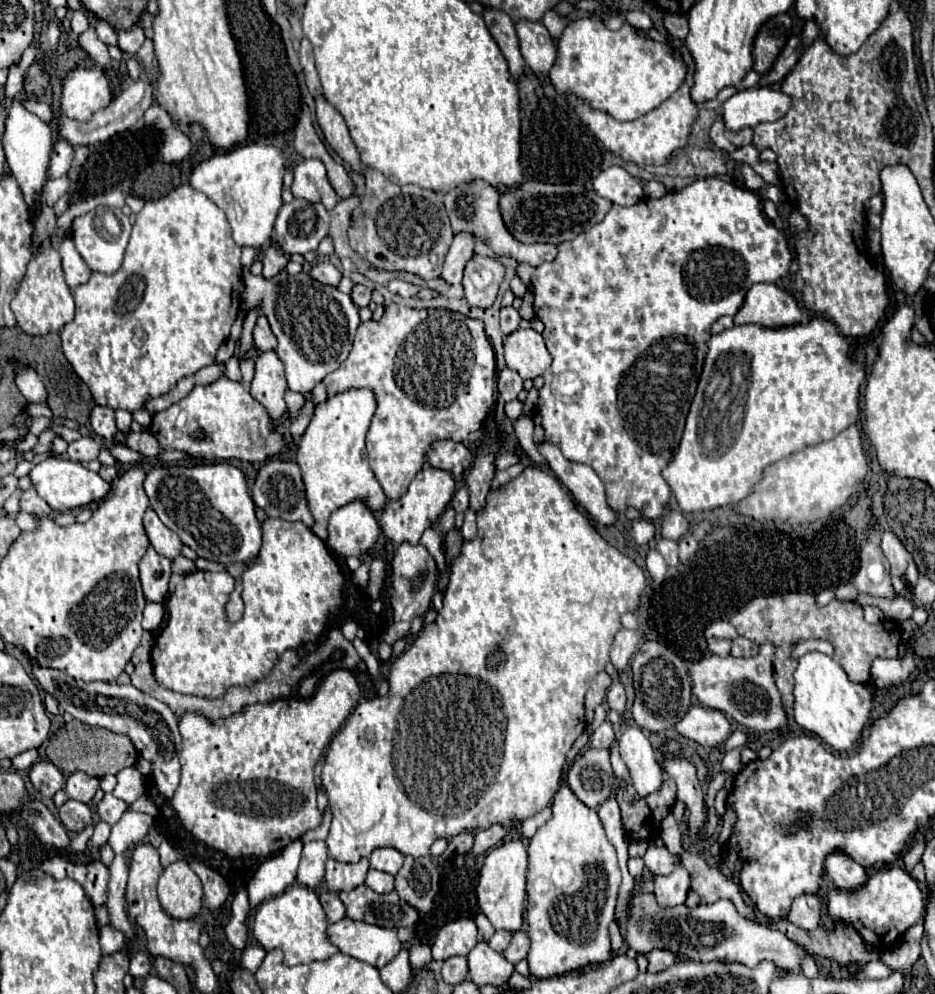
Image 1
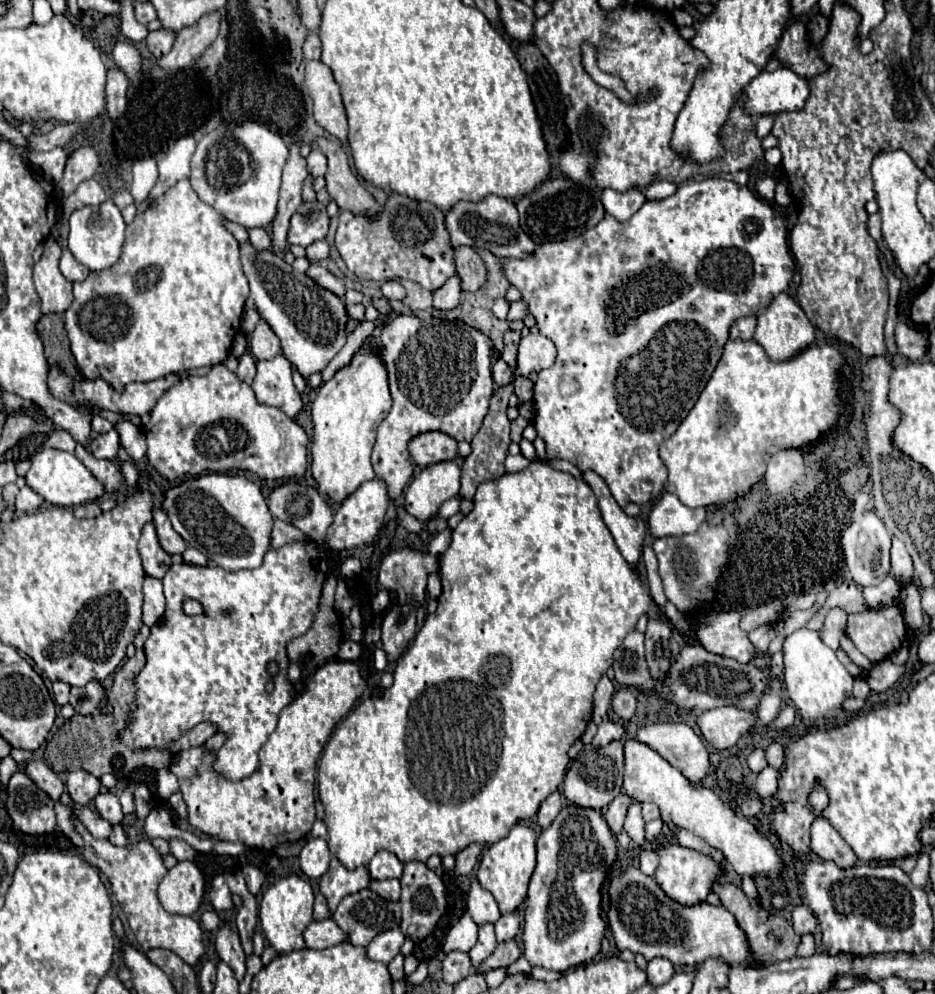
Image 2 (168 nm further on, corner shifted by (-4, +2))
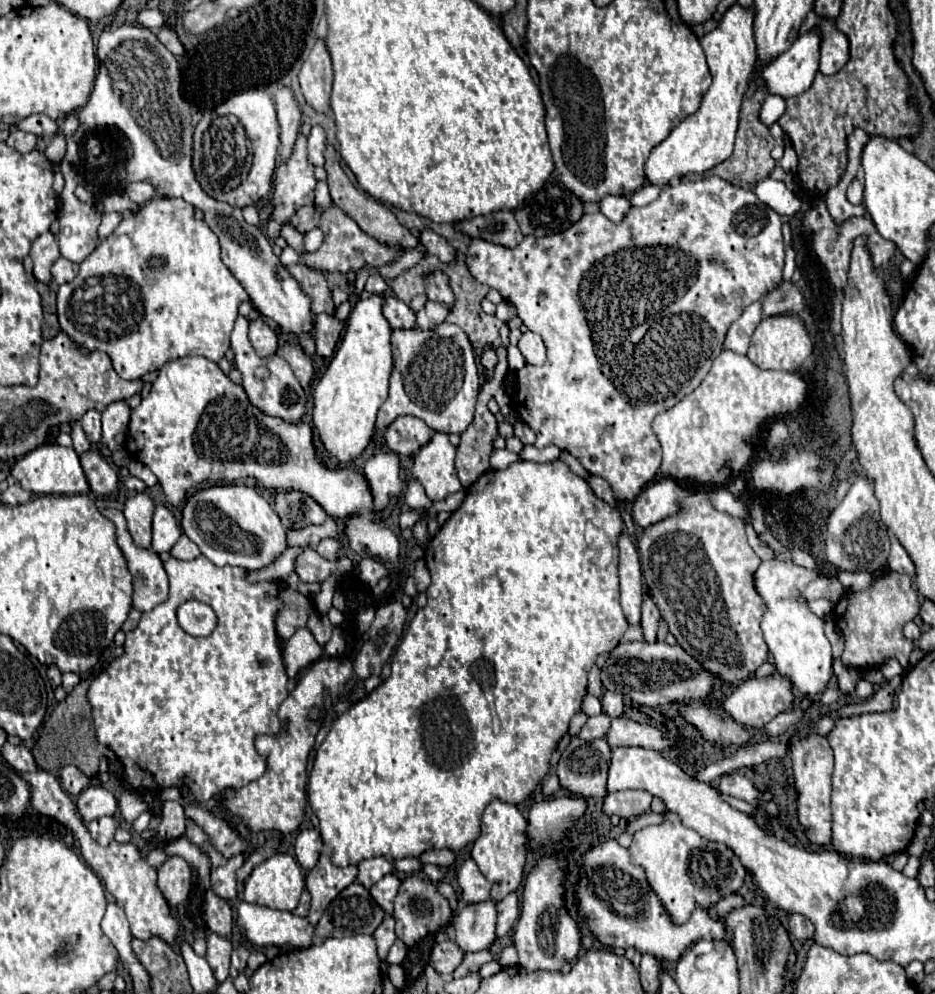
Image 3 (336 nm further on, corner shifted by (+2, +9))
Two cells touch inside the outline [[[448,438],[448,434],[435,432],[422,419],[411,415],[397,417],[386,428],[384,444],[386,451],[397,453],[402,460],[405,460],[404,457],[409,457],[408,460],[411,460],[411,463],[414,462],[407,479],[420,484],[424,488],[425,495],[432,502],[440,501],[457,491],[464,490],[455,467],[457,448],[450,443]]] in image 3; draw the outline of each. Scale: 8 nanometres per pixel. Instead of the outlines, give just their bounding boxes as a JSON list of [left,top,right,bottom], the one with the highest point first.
[[384,417,434,460],[407,432,464,502]]

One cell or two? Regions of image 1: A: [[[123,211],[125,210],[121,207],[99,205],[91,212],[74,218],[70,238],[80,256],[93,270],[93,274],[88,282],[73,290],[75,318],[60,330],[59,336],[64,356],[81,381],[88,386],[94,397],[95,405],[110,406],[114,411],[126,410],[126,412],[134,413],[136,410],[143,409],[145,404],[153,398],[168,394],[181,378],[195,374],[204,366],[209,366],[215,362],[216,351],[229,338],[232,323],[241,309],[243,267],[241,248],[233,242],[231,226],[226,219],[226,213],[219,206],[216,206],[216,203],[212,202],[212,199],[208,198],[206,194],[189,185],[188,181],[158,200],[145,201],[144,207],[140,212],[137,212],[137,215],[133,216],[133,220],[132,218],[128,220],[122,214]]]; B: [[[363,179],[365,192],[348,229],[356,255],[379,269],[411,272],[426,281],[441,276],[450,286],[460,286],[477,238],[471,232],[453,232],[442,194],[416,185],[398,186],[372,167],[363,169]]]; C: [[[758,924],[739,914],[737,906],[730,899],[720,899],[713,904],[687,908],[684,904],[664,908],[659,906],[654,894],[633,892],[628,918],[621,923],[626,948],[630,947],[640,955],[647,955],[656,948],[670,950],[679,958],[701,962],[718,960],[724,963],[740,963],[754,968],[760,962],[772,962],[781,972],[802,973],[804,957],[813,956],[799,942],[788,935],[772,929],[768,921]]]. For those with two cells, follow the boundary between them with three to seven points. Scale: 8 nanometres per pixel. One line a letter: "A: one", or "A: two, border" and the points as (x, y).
A: two, border (132, 220), (130, 235), (119, 267), (113, 273), (93, 272)
B: two, border (455, 233), (445, 253), (441, 275)
C: one

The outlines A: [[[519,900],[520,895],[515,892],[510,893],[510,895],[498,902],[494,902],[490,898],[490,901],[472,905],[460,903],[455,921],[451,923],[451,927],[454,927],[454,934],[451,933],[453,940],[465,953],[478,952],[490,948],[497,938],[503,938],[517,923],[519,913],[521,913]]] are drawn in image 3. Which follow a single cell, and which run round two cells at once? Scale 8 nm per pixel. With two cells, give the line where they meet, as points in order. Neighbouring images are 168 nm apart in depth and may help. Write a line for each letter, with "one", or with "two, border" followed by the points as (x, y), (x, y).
A: two, border (495, 902), (496, 920), (494, 932), (497, 937)

